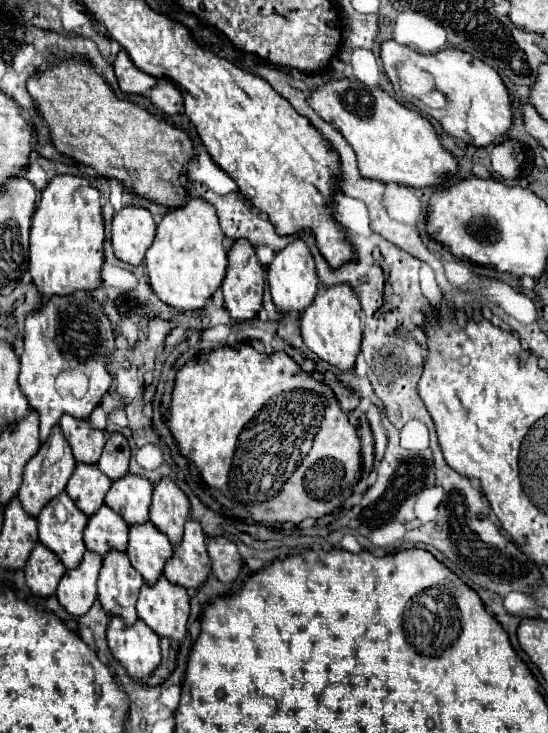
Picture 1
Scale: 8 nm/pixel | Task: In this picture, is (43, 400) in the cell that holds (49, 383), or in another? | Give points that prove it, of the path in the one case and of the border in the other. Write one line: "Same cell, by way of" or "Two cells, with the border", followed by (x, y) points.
Same cell, by way of (47, 392)

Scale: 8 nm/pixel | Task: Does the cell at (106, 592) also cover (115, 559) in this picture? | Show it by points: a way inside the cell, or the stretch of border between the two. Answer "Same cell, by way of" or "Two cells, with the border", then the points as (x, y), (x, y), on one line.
Same cell, by way of (102, 585)

